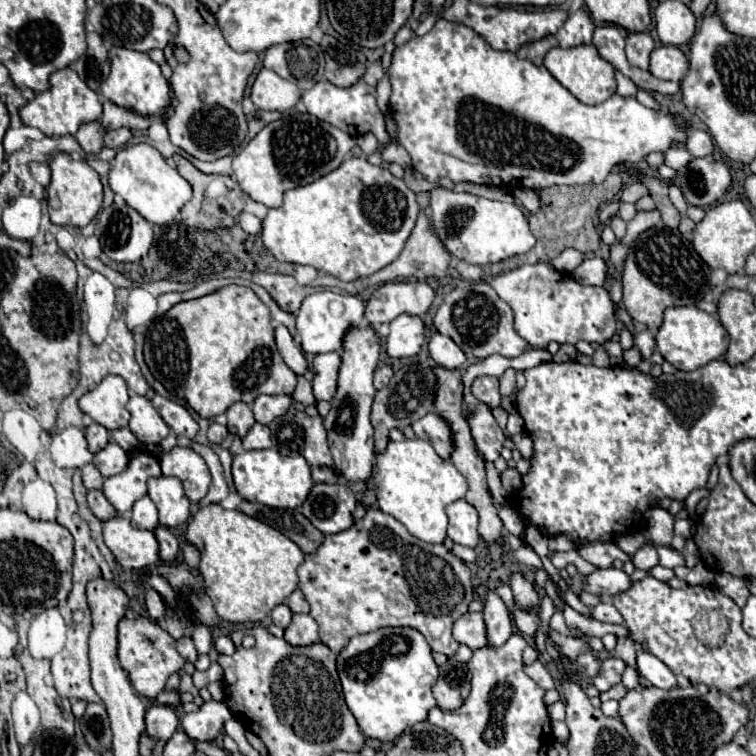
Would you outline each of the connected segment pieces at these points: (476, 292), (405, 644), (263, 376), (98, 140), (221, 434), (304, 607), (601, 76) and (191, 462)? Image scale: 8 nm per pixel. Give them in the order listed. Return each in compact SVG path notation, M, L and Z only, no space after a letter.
M487 281L471 283L465 289L453 289L445 295L443 305L437 309L435 327L439 333L451 337L465 355L487 359L497 353L501 357L519 357L529 345L523 337L519 337L513 329L513 311L511 307L495 293L495 289Z
M383 627L359 637L351 637L351 641L337 655L337 671L343 685L345 703L351 709L353 717L357 719L359 729L371 739L395 741L403 731L407 731L419 721L425 721L429 709L437 705L431 695L431 687L437 681L439 667L433 661L431 647L427 645L425 637L415 629Z
M229 285L201 299L177 303L163 317L153 319L145 335L143 353L153 377L171 395L185 399L187 405L203 419L213 419L225 413L237 401L253 405L259 395L291 395L295 389L297 375L287 369L275 347L269 309L249 287Z
M93 121L93 123L83 123L75 133L75 139L79 141L85 153L99 153L103 149L103 135L105 129L97 121Z
M211 423L211 427L209 427L209 431L207 431L207 439L211 441L211 443L221 443L225 437L227 437L227 427L223 427L223 425L219 425L219 423Z
M299 589L293 591L285 603L289 605L289 609L291 609L293 613L309 613L309 603L307 603L305 595L303 595Z
M579 45L579 47L569 47L569 49L553 47L545 55L543 65L567 91L571 91L573 97L577 97L585 105L603 103L607 97L611 97L615 93L615 69L611 63L607 63L605 59L599 57L599 53L593 45Z
M175 447L161 455L161 469L165 477L177 477L183 483L185 495L191 501L201 501L211 485L211 473L205 461L191 447Z

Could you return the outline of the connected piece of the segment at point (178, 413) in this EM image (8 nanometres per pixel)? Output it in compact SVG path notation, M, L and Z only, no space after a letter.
M157 393L151 395L149 399L151 399L153 407L159 411L159 415L163 417L163 421L171 427L171 431L175 435L183 435L187 439L193 439L195 437L199 425L193 421L193 417L189 415L189 411L183 405L175 403L171 399L165 399L165 397L157 395Z

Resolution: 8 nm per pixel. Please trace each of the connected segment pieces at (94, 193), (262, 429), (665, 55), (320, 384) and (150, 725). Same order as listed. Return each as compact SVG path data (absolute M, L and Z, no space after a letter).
M67 153L51 155L49 167L51 167L51 183L47 187L47 205L51 221L55 225L85 227L99 213L103 203L103 187L97 171L91 169L87 161L75 161Z
M255 423L247 437L243 439L243 447L245 449L269 449L271 447L271 435L269 435L269 427Z
M661 45L651 51L649 57L649 71L657 79L667 79L667 81L681 81L687 71L689 71L689 61L685 53L679 47L667 47Z
M323 353L315 355L315 379L313 379L313 393L317 401L331 401L337 389L337 373L341 365L339 353Z
M165 705L149 707L145 721L147 721L147 735L153 739L165 739L165 741L175 733L179 725L177 715L173 711L167 711Z

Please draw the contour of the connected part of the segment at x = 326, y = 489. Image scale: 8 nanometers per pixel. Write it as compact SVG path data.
M313 485L303 503L303 515L325 535L341 533L353 525L357 499L349 485Z

